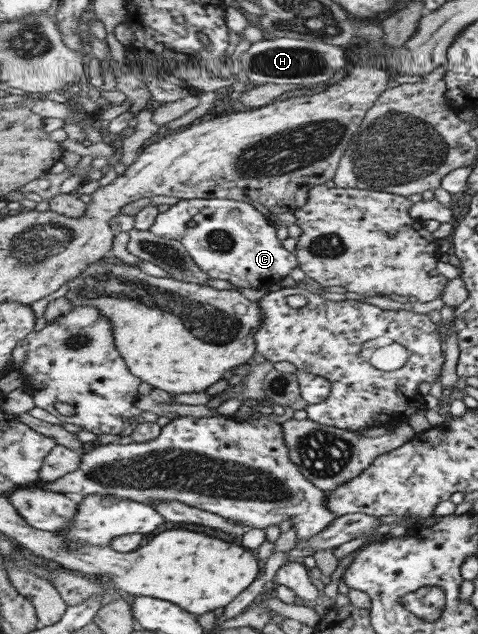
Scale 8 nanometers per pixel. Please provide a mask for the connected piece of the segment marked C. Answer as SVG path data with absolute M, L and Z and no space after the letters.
M183 199L176 202L173 206L170 206L165 212L160 212L160 215L156 218L154 225L151 229L156 235L161 238L178 240L184 244L184 247L188 250L190 256L192 256L196 263L201 267L202 271L205 271L210 277L216 279L224 279L237 287L245 287L250 289L271 289L273 286L278 285L283 281L287 275L292 273L294 267L299 267L299 259L295 252L290 252L284 249L282 242L278 239L278 233L276 233L276 226L272 221L268 219L268 216L264 216L254 205L246 202L239 202L231 199Z

